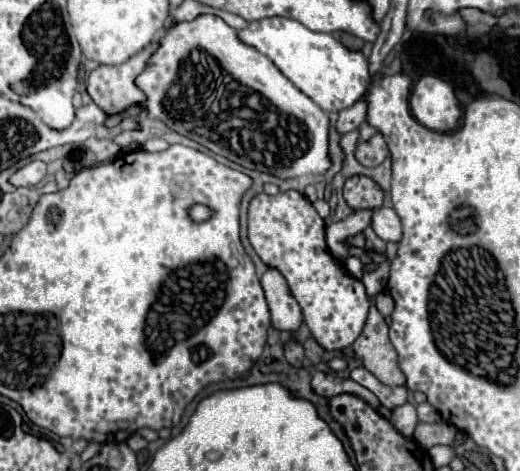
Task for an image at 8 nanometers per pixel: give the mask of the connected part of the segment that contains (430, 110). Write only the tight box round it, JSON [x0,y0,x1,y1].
[410,75,460,131]

